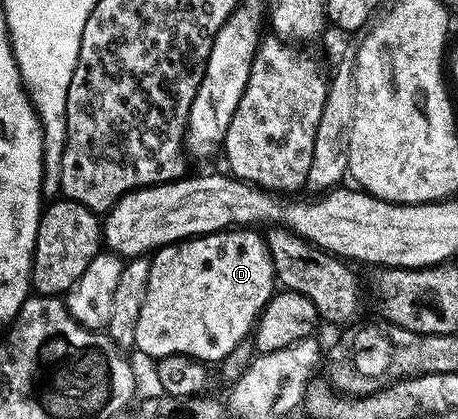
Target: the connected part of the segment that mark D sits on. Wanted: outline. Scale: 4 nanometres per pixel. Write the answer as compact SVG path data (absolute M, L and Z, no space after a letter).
M232 229L229 231L218 231L212 235L197 235L194 239L183 239L179 243L170 243L167 247L161 247L150 256L151 268L149 269L148 285L145 289L145 299L141 305L141 313L137 317L137 337L135 338L134 350L148 355L151 361L158 361L169 357L170 354L187 354L191 358L199 359L206 365L222 364L224 359L237 349L240 343L248 338L249 332L254 328L259 315L263 312L263 306L276 294L277 280L273 261L269 257L266 238L258 235L255 229Z

